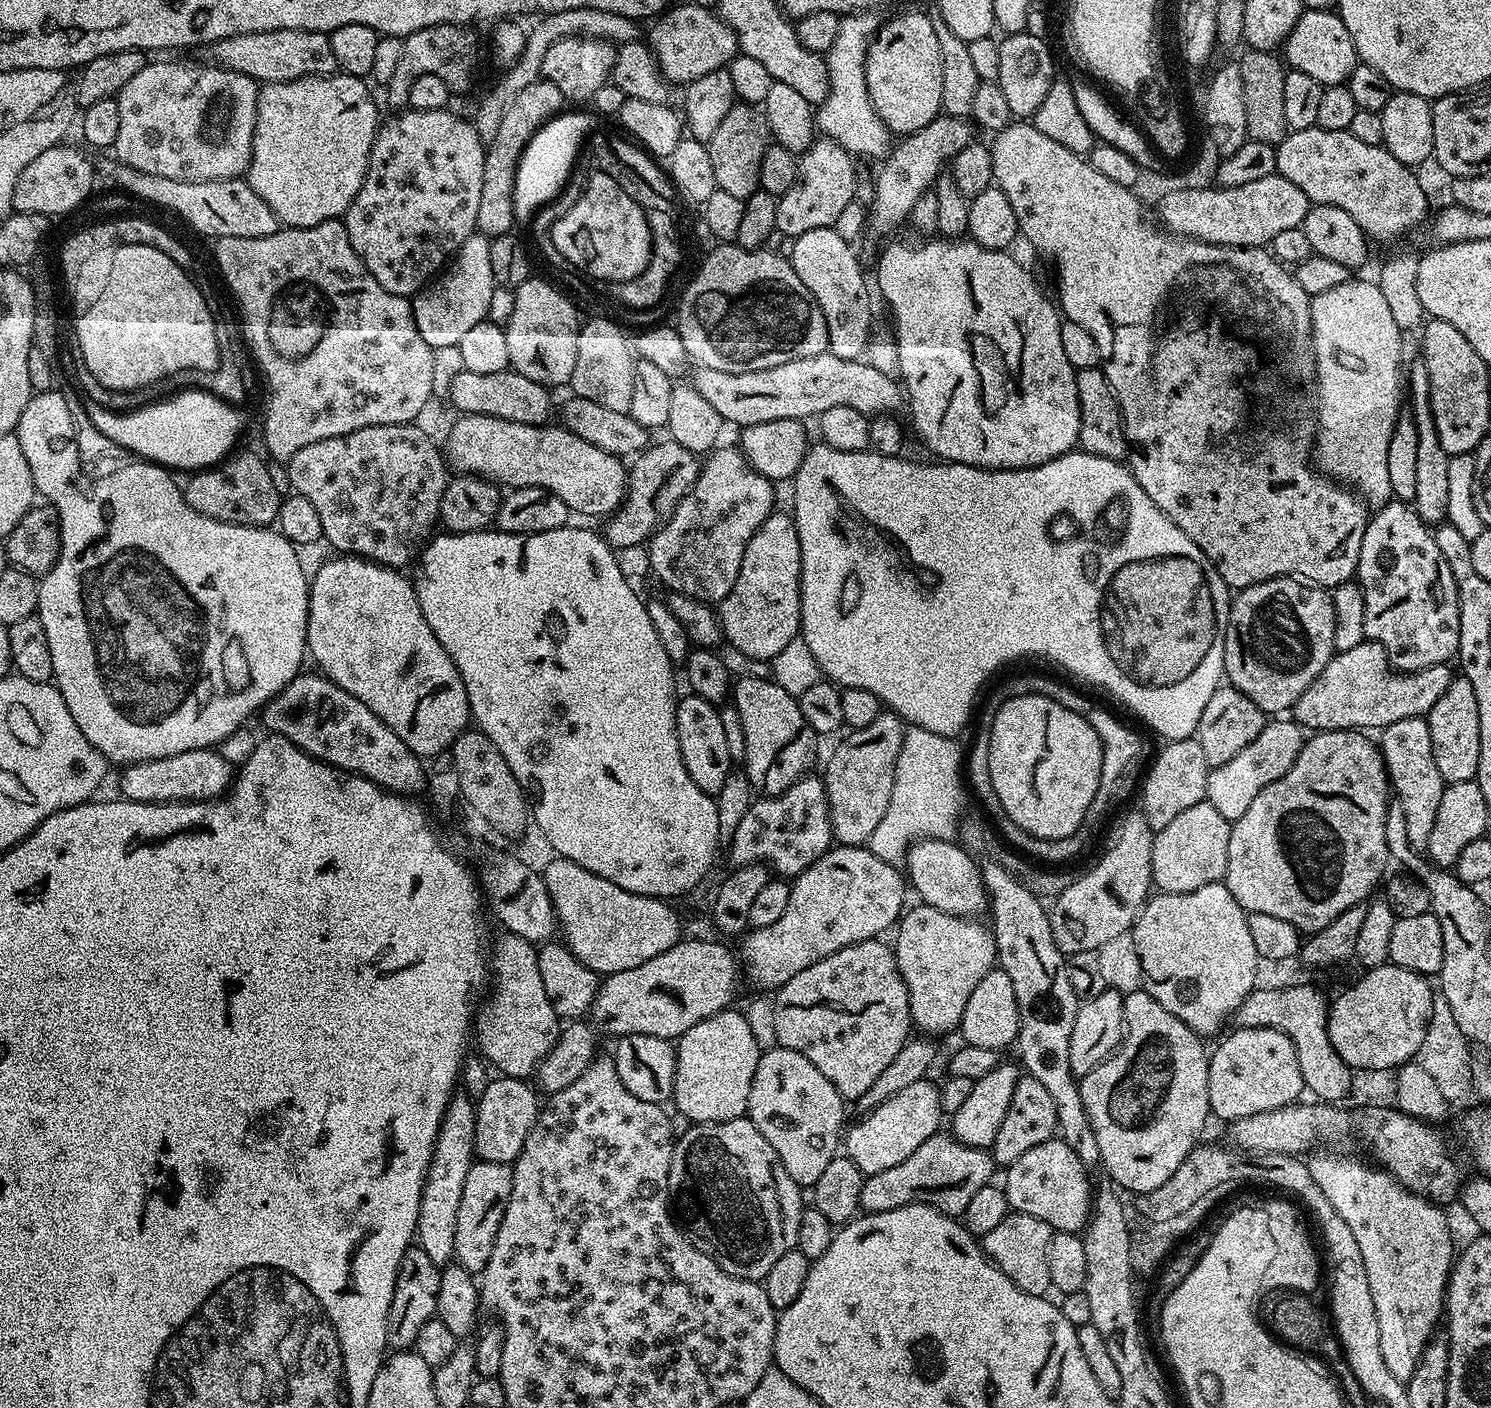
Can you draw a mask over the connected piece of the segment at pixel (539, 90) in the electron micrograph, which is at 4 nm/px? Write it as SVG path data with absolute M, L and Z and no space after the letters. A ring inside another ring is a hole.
M541 78L526 86L526 90L521 90L510 102L510 106L506 106L506 114L502 114L502 123L498 125L498 134L494 134L494 138L487 141L484 149L482 199L478 205L476 223L476 232L479 235L489 238L506 236L517 227L514 214L514 186L519 160L539 128L552 117L559 115L565 104L562 90L558 90L554 82Z

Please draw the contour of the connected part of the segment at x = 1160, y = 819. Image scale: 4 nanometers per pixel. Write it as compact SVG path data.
M1195 738L1170 740L1163 746L1165 748L1153 758L1148 773L1143 773L1142 783L1138 788L1139 807L1146 822L1154 830L1165 828L1173 818L1182 814L1182 810L1190 810L1190 806L1205 803L1206 782L1210 771L1206 754L1202 754L1202 746Z

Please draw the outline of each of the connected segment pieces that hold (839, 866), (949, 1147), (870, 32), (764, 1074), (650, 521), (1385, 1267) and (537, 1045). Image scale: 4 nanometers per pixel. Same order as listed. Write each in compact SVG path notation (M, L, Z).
M841 844L829 848L818 862L809 866L801 876L795 877L791 886L790 906L786 906L782 918L771 926L752 928L739 941L738 956L742 961L743 975L747 983L749 980L754 987L760 988L756 990L779 990L783 984L790 982L790 978L794 978L794 974L802 974L806 966L814 966L814 962L822 962L822 958L830 958L830 954L851 944L883 937L883 932L899 921L906 908L906 880L901 869L882 862L882 858L875 856L868 846Z
M937 1134L926 1138L926 1142L922 1142L910 1158L898 1162L898 1166L865 1176L860 1206L865 1213L870 1213L898 1210L907 1204L929 1204L942 1214L960 1218L974 1194L993 1179L992 1168L991 1151L966 1146L951 1134Z
M848 14L841 19L838 38L826 54L828 73L830 74L830 90L818 106L816 123L819 131L827 139L838 142L838 146L842 146L847 152L852 153L853 157L865 156L868 160L880 162L894 147L894 133L884 125L882 118L874 110L874 102L870 102L870 94L866 90L866 54L878 31L878 23L876 24L874 17L875 15L872 14Z
M777 1046L761 1051L758 1070L754 1070L754 1082L750 1082L746 1115L754 1122L754 1126L758 1126L758 1130L762 1130L766 1142L774 1146L778 1158L782 1158L782 1166L786 1166L786 1174L790 1174L790 1178L794 1178L801 1189L811 1189L825 1172L826 1166L841 1151L842 1133L846 1128L844 1108L845 1100L838 1094L838 1090L834 1090L830 1078L826 1078L826 1074L814 1066L814 1062L802 1058L802 1054L789 1048Z
M664 438L661 444L656 442L649 443L648 447L631 461L628 473L628 487L624 493L624 500L620 507L607 517L605 528L602 528L603 535L606 537L613 549L636 548L647 545L656 534L656 529L672 517L672 512L682 502L682 498L696 484L700 476L702 460L697 453L686 450L686 446L678 446L671 438Z
M1319 1152L1307 1157L1308 1169L1334 1210L1338 1210L1338 1215L1350 1225L1350 1231L1358 1242L1362 1263L1366 1265L1366 1278L1370 1278L1370 1298L1374 1298L1374 1311L1378 1313L1382 1362L1386 1362L1386 1370L1390 1370L1394 1378L1407 1382L1414 1374L1414 1366L1418 1366L1422 1350L1433 1339L1432 1331L1439 1320L1441 1323L1446 1308L1448 1277L1454 1263L1452 1228L1448 1225L1448 1216L1440 1209L1443 1207L1439 1203L1403 1188L1383 1167L1373 1166L1367 1159L1339 1156L1336 1152Z
M511 934L501 937L496 949L490 952L492 1000L481 1008L479 1005L475 1013L474 1040L480 1043L481 1054L497 1068L497 1073L528 1078L551 1054L562 1024L554 1006L550 1006L550 998L546 998L546 986L542 986L537 945Z

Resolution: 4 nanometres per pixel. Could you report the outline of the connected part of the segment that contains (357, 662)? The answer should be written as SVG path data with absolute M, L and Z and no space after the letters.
M340 554L337 560L328 560L313 575L308 593L308 647L307 651L316 659L321 673L334 681L346 694L354 694L358 702L366 702L370 710L417 757L436 756L440 751L451 749L461 732L469 727L470 713L466 686L442 642L434 638L430 622L418 606L413 581L404 577L403 571L385 568L361 556Z

